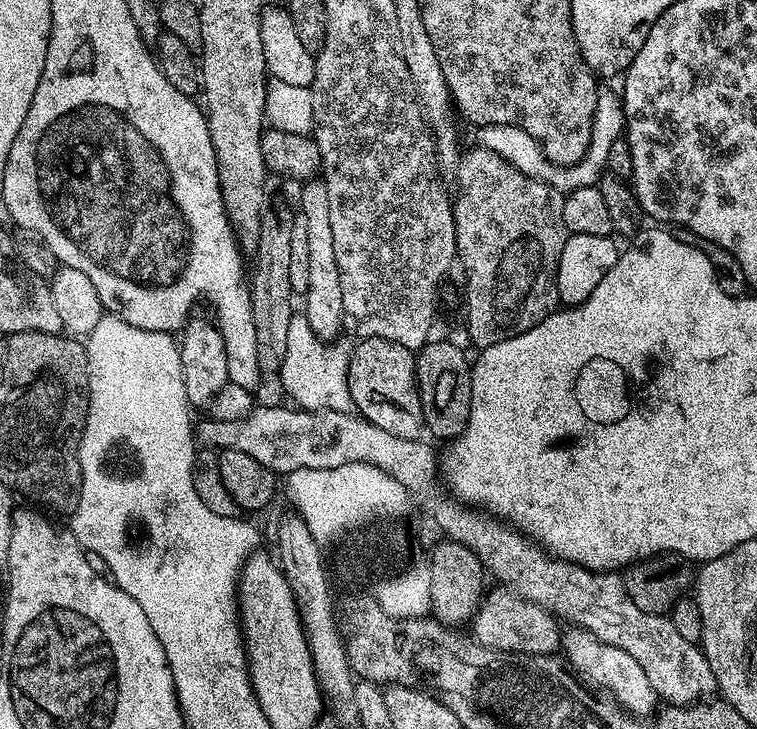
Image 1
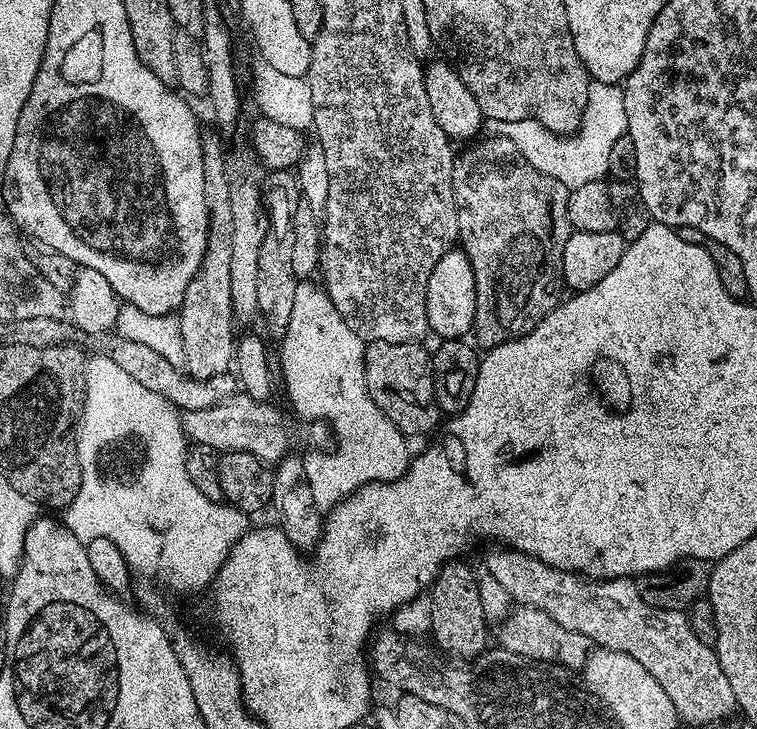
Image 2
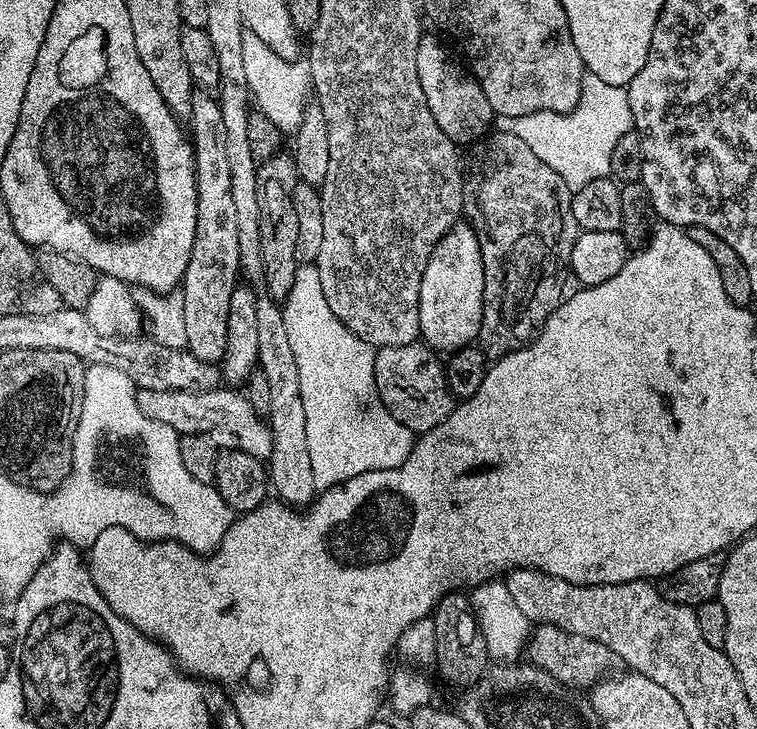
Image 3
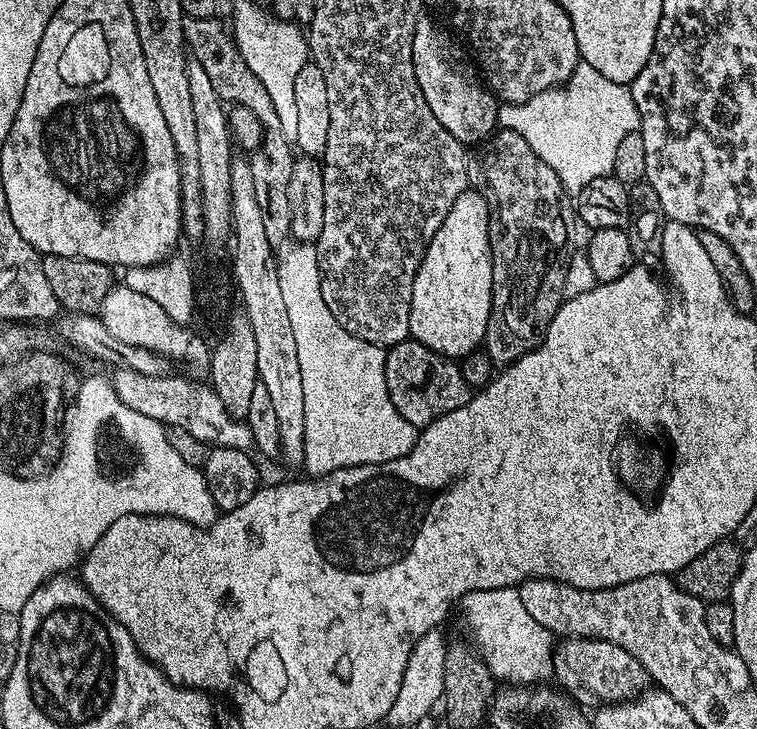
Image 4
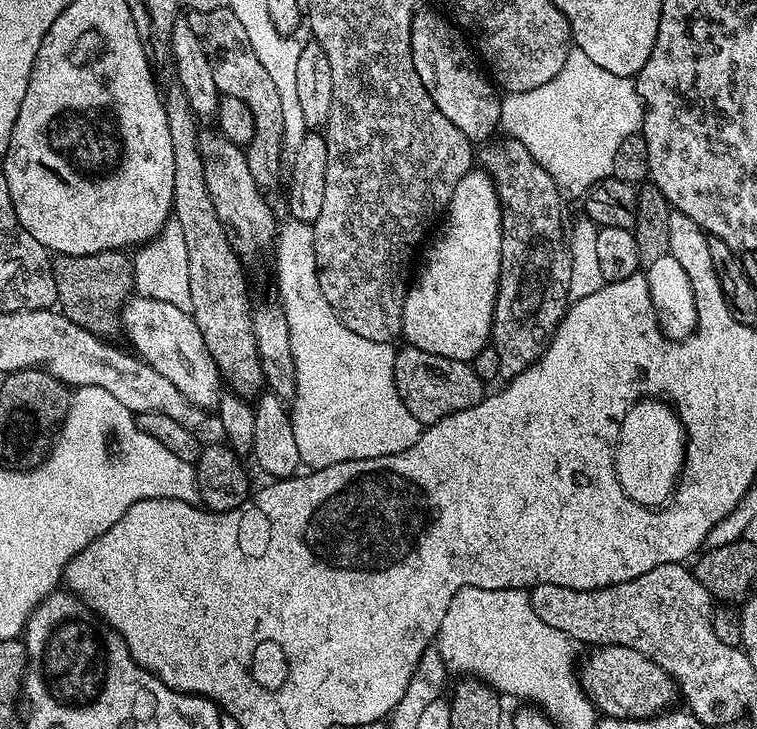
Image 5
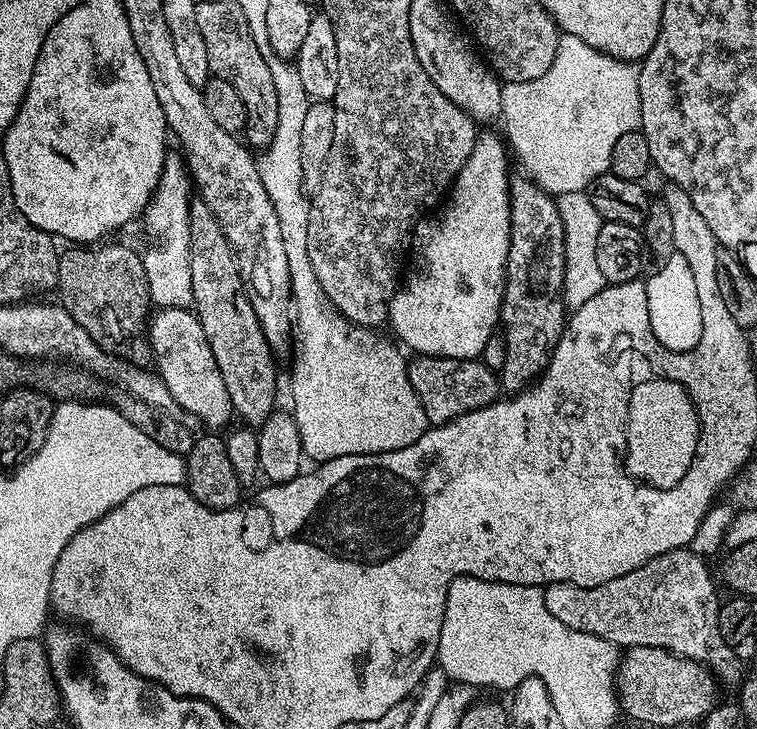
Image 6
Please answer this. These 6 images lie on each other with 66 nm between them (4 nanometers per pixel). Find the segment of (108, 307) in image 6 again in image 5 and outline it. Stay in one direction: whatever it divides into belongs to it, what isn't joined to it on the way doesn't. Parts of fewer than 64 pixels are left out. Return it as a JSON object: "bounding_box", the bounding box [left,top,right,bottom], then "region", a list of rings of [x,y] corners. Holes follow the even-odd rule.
{"bounding_box":[52,249,135,338],"region":[[[116,249],[114,251],[100,251],[98,254],[88,254],[88,255],[57,255],[52,261],[52,273],[54,274],[55,280],[55,292],[57,298],[57,307],[59,311],[63,313],[66,318],[69,318],[70,322],[74,322],[75,325],[82,326],[88,332],[92,332],[101,338],[106,338],[111,336],[110,334],[115,331],[118,332],[120,328],[119,316],[123,311],[124,305],[130,296],[130,291],[135,287],[133,282],[133,264],[131,257],[122,250]]]}

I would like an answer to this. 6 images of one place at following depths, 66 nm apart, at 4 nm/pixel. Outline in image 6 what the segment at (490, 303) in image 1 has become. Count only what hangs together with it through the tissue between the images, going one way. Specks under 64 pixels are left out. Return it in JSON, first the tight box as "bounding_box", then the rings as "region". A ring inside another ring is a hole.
{"bounding_box":[498,174,566,393],"region":[[[524,174],[513,175],[508,186],[512,217],[510,218],[510,250],[506,262],[504,297],[500,307],[499,331],[506,346],[506,362],[498,369],[500,387],[505,393],[523,392],[545,368],[552,351],[564,334],[566,305],[564,302],[564,275],[566,274],[566,234],[562,230],[562,214],[558,214],[555,199],[544,192]]]}

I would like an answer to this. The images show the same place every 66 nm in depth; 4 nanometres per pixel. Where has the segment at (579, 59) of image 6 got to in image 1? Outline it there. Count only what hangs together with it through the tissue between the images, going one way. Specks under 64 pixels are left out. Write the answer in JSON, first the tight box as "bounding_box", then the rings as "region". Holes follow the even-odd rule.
{"bounding_box":[475,91,625,194],"region":[[[601,91],[596,97],[594,122],[591,130],[591,144],[586,156],[574,165],[557,165],[548,161],[540,144],[530,138],[530,134],[513,124],[484,124],[477,127],[475,140],[479,147],[498,154],[510,162],[520,173],[533,177],[535,180],[546,181],[552,188],[567,194],[574,189],[593,187],[599,183],[607,167],[610,149],[614,142],[621,139],[625,129],[623,103],[610,92]]]}

